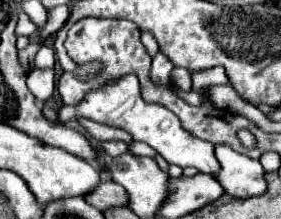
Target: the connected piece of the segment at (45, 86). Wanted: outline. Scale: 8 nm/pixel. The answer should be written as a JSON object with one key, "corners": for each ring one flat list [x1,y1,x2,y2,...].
{"corners":[[33,69,33,73,27,75,27,87,39,103,49,101,55,93,53,69]]}

